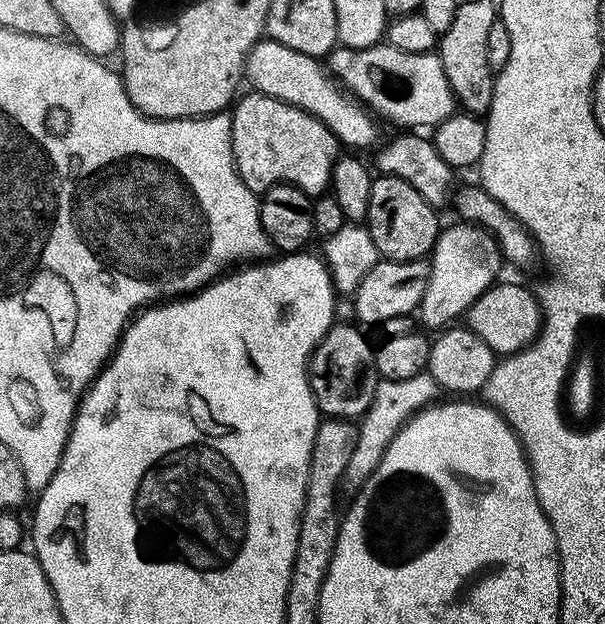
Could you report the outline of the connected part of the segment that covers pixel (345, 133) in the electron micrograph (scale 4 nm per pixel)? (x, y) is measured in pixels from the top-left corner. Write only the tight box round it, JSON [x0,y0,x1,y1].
[246,37,377,148]

